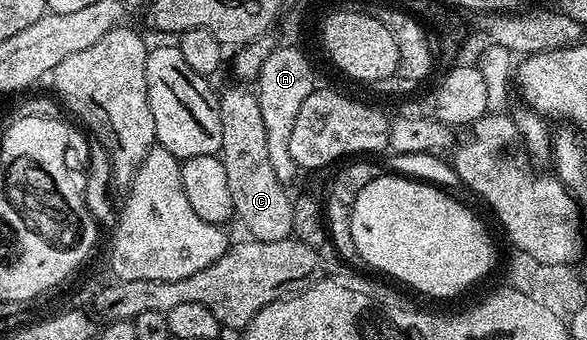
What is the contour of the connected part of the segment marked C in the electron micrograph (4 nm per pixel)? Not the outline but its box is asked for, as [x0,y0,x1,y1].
[218,83,293,242]

